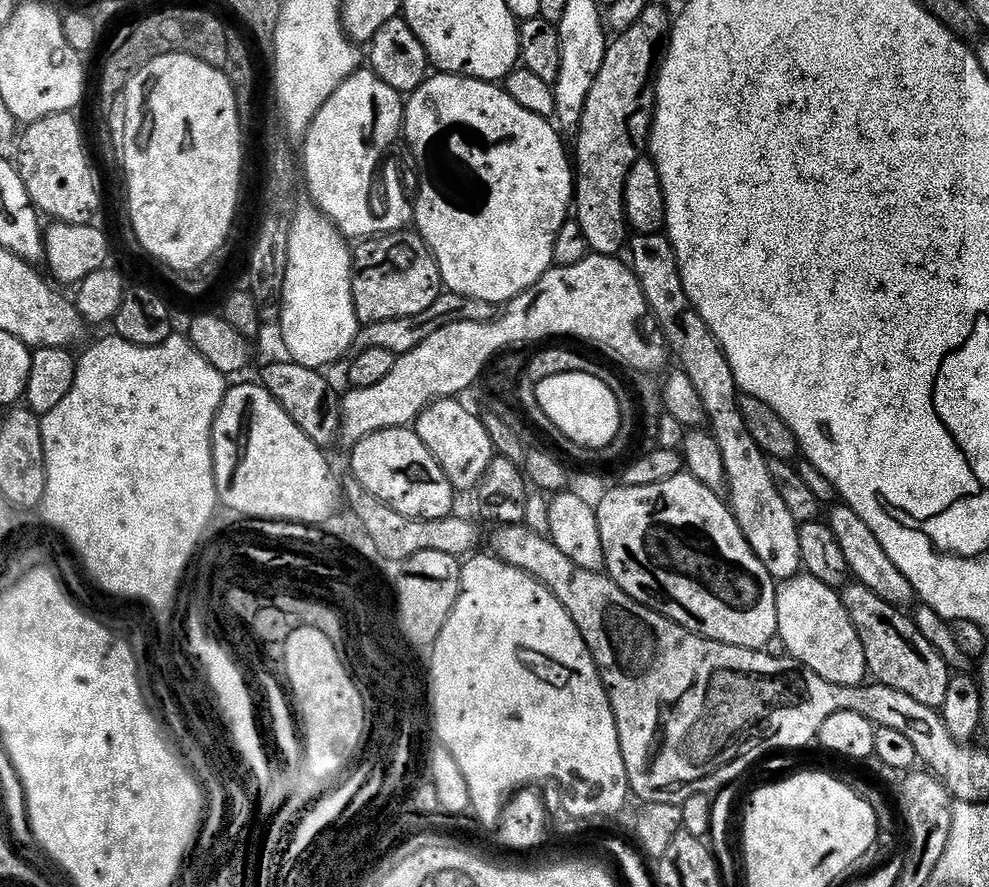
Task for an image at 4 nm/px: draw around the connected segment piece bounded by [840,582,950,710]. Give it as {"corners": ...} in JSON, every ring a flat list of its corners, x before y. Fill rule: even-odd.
{"corners":[[859,582,845,583,840,592,840,600,858,630,858,647,866,654,868,676,875,683,890,686,890,690,902,690,910,694,922,706,939,710,946,702,946,690,950,679,948,663,941,658,938,650,922,638,915,619,911,615,903,616,895,604,887,604,874,590,862,586]]}

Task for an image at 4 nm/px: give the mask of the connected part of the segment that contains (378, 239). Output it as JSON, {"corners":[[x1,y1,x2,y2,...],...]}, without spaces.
{"corners":[[385,232,357,243,352,257,352,296,361,325,422,314,442,295,440,267,419,232]]}

